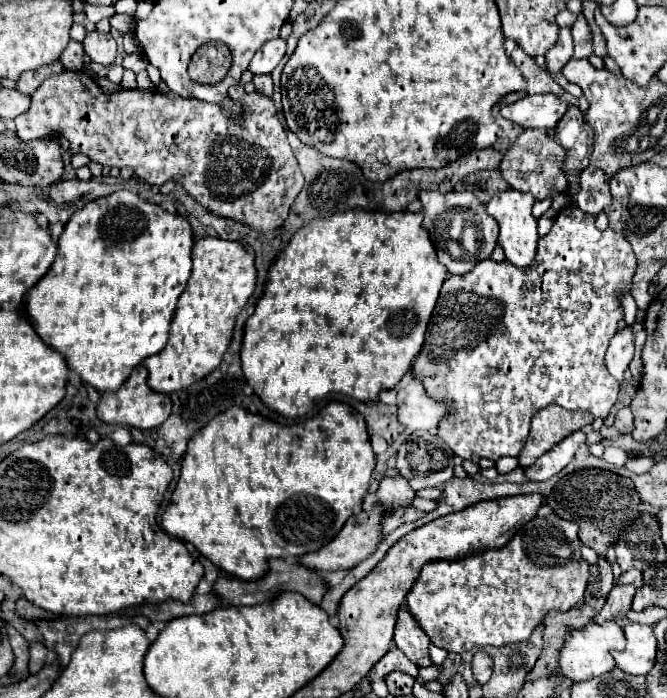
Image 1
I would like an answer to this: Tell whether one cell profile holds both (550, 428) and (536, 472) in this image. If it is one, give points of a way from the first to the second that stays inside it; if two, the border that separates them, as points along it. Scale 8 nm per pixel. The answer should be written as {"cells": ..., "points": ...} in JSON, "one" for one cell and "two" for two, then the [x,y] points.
{"cells":"two","points":[[523,468],[529,468],[539,457],[547,453],[549,449],[555,448],[559,441],[571,436],[571,433],[581,430]]}

